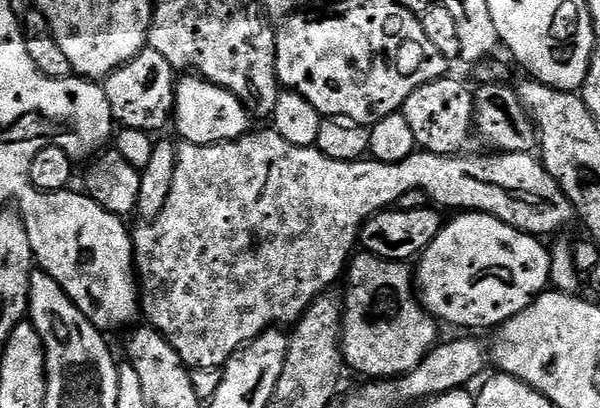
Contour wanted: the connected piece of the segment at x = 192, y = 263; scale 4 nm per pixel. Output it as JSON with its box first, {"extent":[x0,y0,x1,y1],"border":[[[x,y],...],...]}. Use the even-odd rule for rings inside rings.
{"extent":[131,127,576,369],"border":[[[267,127],[264,133],[248,131],[243,137],[235,141],[226,141],[220,145],[188,145],[180,144],[175,150],[175,170],[173,171],[173,187],[169,187],[169,199],[165,208],[157,214],[152,221],[140,224],[140,229],[134,230],[131,247],[133,250],[133,268],[137,274],[139,287],[139,300],[141,313],[146,324],[162,335],[181,355],[181,359],[191,369],[218,369],[231,358],[243,345],[248,345],[257,335],[272,327],[291,327],[303,316],[311,304],[317,298],[324,296],[327,289],[335,280],[337,282],[344,276],[348,262],[357,249],[357,238],[363,230],[363,224],[374,213],[382,213],[390,210],[401,195],[409,195],[409,191],[421,191],[426,195],[428,202],[436,206],[444,205],[451,211],[470,211],[472,213],[487,213],[490,217],[496,217],[519,229],[522,233],[532,235],[544,235],[543,233],[555,233],[563,229],[572,220],[576,220],[575,208],[571,205],[561,187],[549,175],[549,171],[543,166],[542,160],[531,153],[501,153],[496,152],[495,157],[467,157],[468,155],[437,155],[436,153],[424,153],[416,151],[410,153],[405,159],[397,163],[385,163],[374,159],[360,159],[358,161],[338,161],[329,159],[320,149],[314,147],[297,147],[275,132],[274,128]]]}

